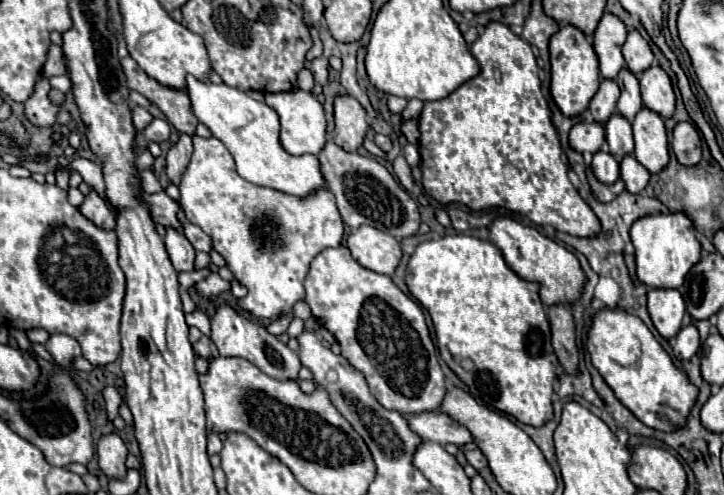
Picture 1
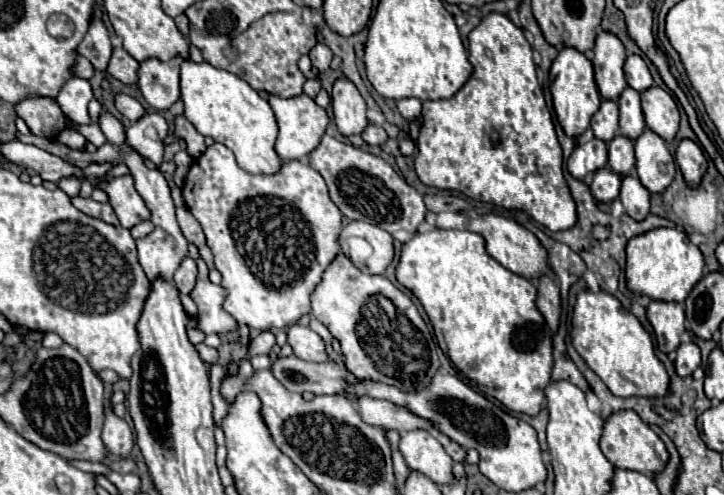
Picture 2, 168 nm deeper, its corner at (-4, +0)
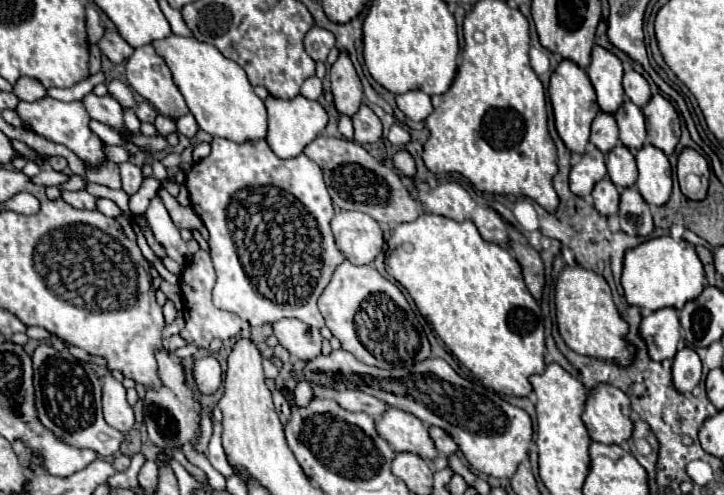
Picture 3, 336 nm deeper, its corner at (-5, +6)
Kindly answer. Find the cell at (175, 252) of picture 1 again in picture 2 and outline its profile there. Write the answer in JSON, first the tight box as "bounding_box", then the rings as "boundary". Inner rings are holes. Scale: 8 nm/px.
{"bounding_box":[100,114,188,280],"boundary":[[[100,114],[100,128],[104,132],[104,136],[108,138],[110,144],[116,144],[124,156],[124,162],[128,164],[130,168],[130,174],[136,182],[136,190],[138,194],[142,196],[142,200],[146,202],[146,206],[150,208],[150,214],[152,214],[152,222],[154,222],[154,232],[148,234],[146,238],[140,238],[136,240],[138,244],[138,260],[140,260],[140,266],[144,268],[146,276],[150,280],[154,280],[154,276],[162,276],[166,280],[172,278],[172,274],[176,272],[176,268],[180,266],[180,262],[184,258],[188,258],[188,240],[184,238],[180,226],[178,226],[178,220],[176,220],[176,212],[174,212],[174,202],[170,198],[170,188],[168,188],[168,182],[166,178],[162,176],[160,170],[148,170],[144,166],[144,160],[138,152],[130,150],[126,144],[124,144],[124,126],[112,116],[112,114]]]}

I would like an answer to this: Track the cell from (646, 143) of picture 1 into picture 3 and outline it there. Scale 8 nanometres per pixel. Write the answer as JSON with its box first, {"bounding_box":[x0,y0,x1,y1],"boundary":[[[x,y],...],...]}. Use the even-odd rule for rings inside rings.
{"bounding_box":[635,144,671,206],"boundary":[[[647,144],[635,152],[639,178],[637,190],[647,204],[665,206],[671,196],[671,164],[669,158],[655,146]]]}

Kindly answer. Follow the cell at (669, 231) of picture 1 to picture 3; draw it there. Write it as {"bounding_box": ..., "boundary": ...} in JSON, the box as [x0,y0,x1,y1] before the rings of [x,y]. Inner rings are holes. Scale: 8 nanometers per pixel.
{"bounding_box":[621,236,705,310],"boundary":[[[661,236],[639,244],[625,254],[625,268],[621,276],[621,286],[629,306],[659,310],[675,308],[681,310],[689,300],[699,298],[705,288],[703,264],[691,244],[675,242],[671,236]]]}

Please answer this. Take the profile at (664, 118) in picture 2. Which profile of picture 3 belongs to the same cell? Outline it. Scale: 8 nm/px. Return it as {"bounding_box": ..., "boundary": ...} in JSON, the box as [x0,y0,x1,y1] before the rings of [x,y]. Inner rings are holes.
{"bounding_box":[641,94,681,156],"boundary":[[[657,94],[647,106],[643,106],[641,112],[647,124],[647,142],[671,156],[679,142],[681,128],[681,120],[675,108],[661,94]]]}

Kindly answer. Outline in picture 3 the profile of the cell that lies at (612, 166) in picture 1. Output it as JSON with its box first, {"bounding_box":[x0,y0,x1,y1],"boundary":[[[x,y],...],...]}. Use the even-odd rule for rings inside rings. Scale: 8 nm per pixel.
{"bounding_box":[591,178,619,218],"boundary":[[[603,178],[603,182],[597,182],[591,196],[593,196],[593,202],[595,202],[595,210],[601,216],[609,218],[609,216],[617,214],[617,210],[619,210],[619,190],[615,188],[615,184],[609,178]]]}

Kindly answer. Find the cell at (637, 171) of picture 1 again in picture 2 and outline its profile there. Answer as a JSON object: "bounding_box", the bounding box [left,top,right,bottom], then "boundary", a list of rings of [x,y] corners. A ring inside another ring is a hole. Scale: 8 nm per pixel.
{"bounding_box":[620,174,650,220],"boundary":[[[626,174],[622,178],[620,200],[624,204],[624,210],[636,220],[642,220],[650,212],[650,192],[634,174]]]}

